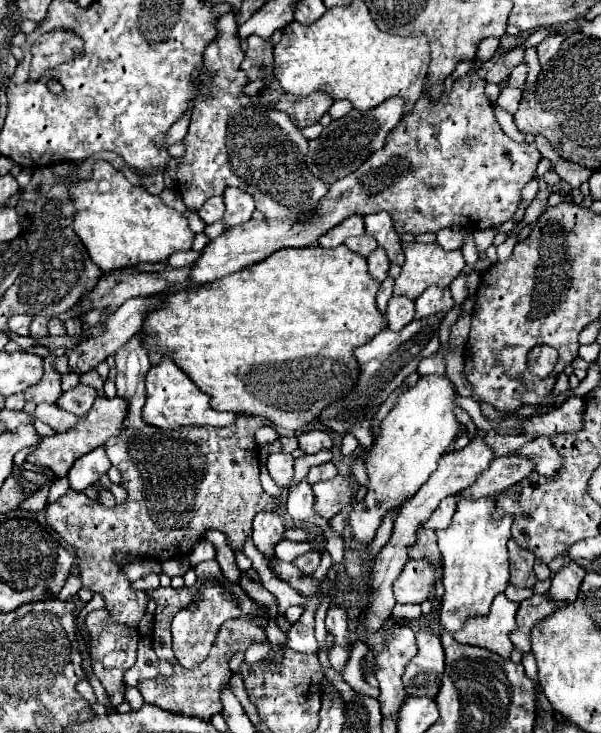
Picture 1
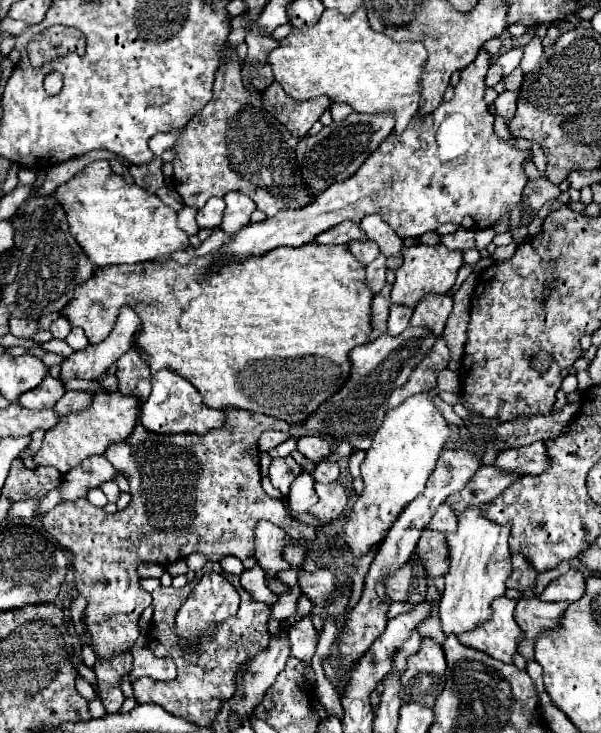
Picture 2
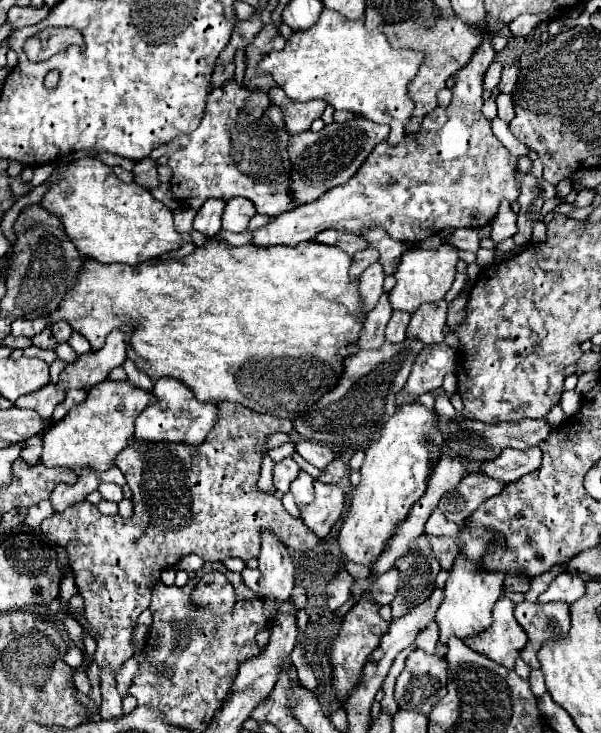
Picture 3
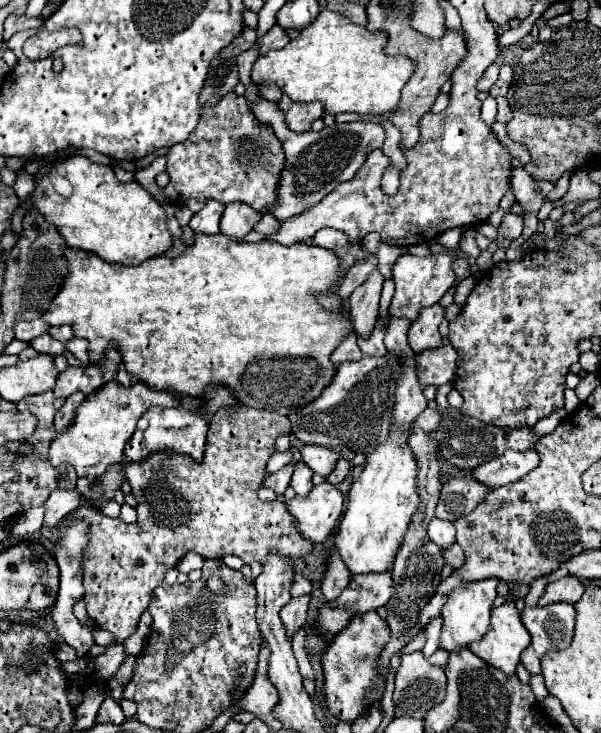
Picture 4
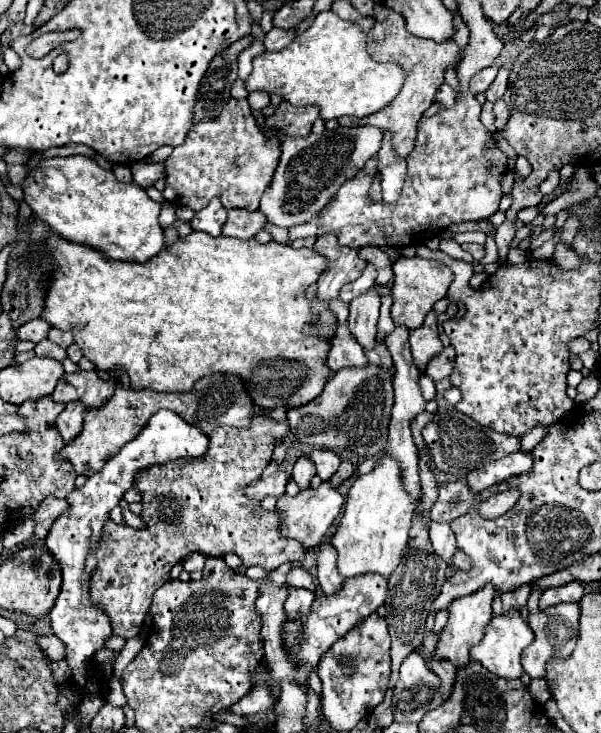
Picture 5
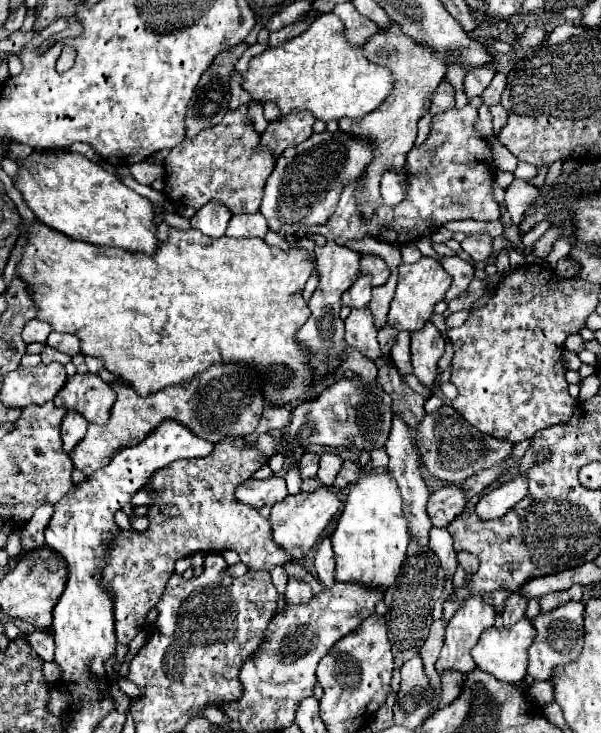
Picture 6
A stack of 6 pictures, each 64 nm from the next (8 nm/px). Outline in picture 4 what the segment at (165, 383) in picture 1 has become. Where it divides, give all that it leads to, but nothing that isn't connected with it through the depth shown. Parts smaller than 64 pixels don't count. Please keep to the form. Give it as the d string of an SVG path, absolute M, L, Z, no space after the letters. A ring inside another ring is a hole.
M168 390L180 404L174 408L150 408L136 424L136 432L128 442L128 448L124 448L124 460L142 460L150 452L156 450L174 450L192 456L194 460L202 460L202 450L206 442L208 432L208 412L206 406L200 404L198 398L178 394L174 390Z

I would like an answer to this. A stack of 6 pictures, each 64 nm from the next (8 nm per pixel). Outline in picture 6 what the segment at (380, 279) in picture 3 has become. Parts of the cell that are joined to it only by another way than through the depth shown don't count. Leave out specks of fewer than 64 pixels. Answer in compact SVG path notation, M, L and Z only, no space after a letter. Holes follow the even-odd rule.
M370 306L366 308L352 308L350 316L344 320L346 324L346 342L354 348L358 348L364 356L378 358L382 352L376 342L376 326L374 326L374 314Z

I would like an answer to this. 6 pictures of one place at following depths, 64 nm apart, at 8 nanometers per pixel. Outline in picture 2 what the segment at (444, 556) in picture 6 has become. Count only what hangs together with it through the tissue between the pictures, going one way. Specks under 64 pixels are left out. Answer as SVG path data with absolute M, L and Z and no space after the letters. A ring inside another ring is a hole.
M444 502L444 504L436 510L436 514L434 514L432 522L428 524L428 528L430 528L430 530L436 530L436 532L454 532L454 530L456 530L456 524L458 524L458 520L456 520L454 510Z

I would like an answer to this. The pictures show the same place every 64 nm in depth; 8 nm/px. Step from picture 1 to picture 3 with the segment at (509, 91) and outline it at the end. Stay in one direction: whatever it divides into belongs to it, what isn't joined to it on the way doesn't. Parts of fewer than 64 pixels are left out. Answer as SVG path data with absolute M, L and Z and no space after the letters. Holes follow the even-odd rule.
M498 94L496 104L498 104L498 118L502 118L504 122L510 122L514 118L512 94Z

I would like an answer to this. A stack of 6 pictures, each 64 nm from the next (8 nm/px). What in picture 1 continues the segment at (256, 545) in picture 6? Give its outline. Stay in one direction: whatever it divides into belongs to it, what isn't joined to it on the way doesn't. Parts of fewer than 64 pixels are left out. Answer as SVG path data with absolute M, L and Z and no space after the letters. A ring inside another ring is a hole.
M138 332L128 344L124 344L116 356L116 388L118 396L128 402L128 416L124 420L124 428L118 436L112 436L106 442L106 454L122 474L122 488L128 492L128 498L112 508L102 506L88 496L80 496L80 492L68 490L60 500L46 506L46 522L76 548L78 554L78 566L82 584L90 588L92 592L100 592L106 600L106 610L112 614L116 622L124 622L128 626L136 626L140 618L146 612L148 596L144 592L136 592L130 588L130 582L122 576L120 566L114 560L116 552L128 552L134 556L144 558L156 558L156 560L170 560L180 558L188 554L200 540L202 534L208 528L222 530L228 536L228 542L232 548L242 548L246 534L252 528L252 518L260 510L274 510L276 500L268 496L260 486L260 458L258 458L258 446L254 442L254 430L260 426L270 424L270 420L262 416L248 416L238 414L238 418L224 428L198 428L198 426L186 426L186 428L172 428L162 430L146 424L140 416L140 410L146 400L146 388L144 388L144 376L146 368L150 368L148 350L144 348L144 332Z

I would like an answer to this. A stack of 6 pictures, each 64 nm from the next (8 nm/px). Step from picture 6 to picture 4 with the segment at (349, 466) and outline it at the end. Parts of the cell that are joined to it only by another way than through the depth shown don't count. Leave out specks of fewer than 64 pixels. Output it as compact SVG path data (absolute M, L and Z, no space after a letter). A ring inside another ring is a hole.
M340 458L340 460L338 460L338 464L334 466L334 470L326 476L326 480L328 480L330 484L334 484L334 486L336 486L336 484L340 484L346 476L348 476L348 462L346 462L344 458Z

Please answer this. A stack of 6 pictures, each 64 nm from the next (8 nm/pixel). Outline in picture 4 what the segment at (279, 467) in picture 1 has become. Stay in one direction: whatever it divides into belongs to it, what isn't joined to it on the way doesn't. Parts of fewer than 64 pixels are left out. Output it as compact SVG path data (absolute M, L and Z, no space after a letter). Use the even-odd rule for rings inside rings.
M290 462L290 464L286 464L284 468L280 468L278 472L270 474L264 484L270 486L270 488L274 488L276 494L284 494L284 490L290 486L292 474L294 474L294 462Z

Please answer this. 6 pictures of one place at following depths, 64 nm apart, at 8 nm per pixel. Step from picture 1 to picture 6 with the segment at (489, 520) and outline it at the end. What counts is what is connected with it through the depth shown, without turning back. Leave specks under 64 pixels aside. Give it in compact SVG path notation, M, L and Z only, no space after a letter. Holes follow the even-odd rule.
M482 596L464 600L446 626L446 638L436 660L436 670L442 672L452 668L458 672L470 672L476 668L470 650L476 646L480 634L494 624L494 616L494 606L486 604Z

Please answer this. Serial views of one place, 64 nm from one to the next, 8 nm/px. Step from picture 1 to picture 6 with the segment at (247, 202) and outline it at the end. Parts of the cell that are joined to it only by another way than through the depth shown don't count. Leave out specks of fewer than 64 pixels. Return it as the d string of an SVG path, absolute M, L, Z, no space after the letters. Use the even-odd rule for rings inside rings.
M256 212L256 214L234 214L230 218L226 236L232 236L232 238L258 236L258 238L262 238L266 232L268 232L268 224L260 212Z

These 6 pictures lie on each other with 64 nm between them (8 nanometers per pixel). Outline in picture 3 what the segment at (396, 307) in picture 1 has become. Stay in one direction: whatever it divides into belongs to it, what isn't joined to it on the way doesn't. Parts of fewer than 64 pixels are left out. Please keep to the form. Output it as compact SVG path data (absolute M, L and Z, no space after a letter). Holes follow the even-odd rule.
M394 310L392 318L386 326L386 340L388 342L402 342L406 338L406 328L410 322L410 314L402 310Z

